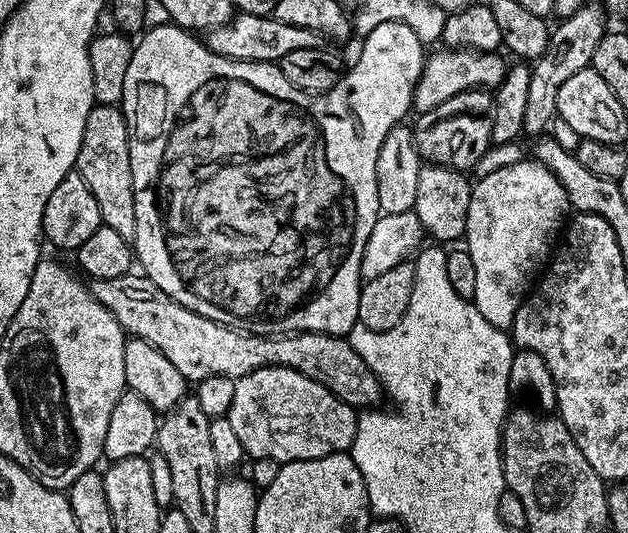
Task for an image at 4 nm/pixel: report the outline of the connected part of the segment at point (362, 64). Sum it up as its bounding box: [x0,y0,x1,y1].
[119,22,427,336]

